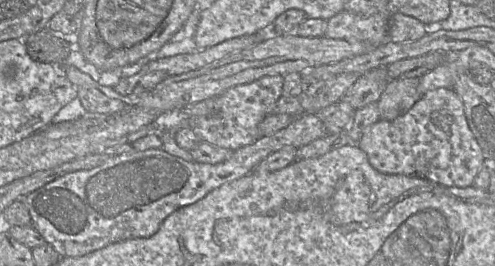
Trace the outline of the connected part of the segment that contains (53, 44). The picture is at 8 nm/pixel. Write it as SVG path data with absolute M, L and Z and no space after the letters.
M48 27L22 39L29 56L38 62L63 65L70 54L69 37Z

